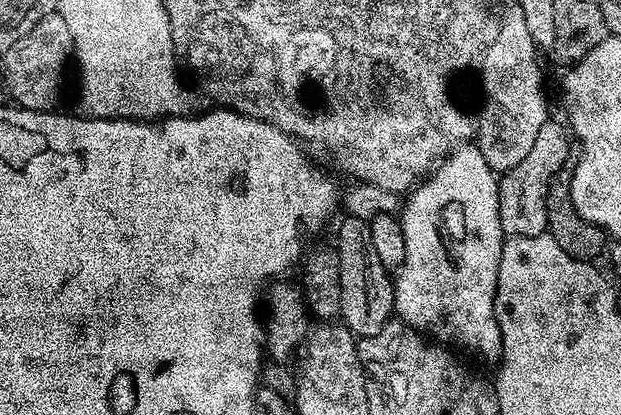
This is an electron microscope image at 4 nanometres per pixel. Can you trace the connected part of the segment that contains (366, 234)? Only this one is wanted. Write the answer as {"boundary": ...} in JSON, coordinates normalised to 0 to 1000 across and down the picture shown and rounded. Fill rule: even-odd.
{"boundary":[[[556,523],[546,545],[546,672],[549,675],[549,742],[546,766],[567,805],[578,814],[612,795],[631,764],[636,742],[636,692],[626,643],[614,636],[601,600],[601,569],[593,530]]]}

